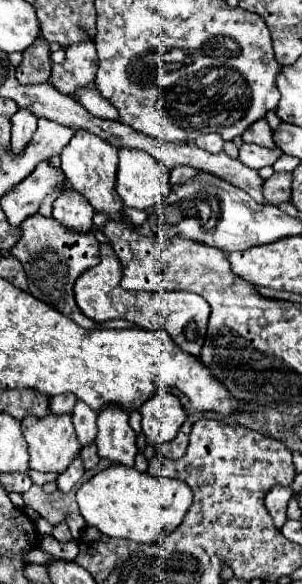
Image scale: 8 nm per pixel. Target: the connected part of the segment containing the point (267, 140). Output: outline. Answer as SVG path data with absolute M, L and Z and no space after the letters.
M265 119L255 121L249 129L245 129L245 133L241 133L241 139L243 139L243 143L255 143L255 145L269 147L269 149L275 147L273 139L271 139L271 127L267 125Z

